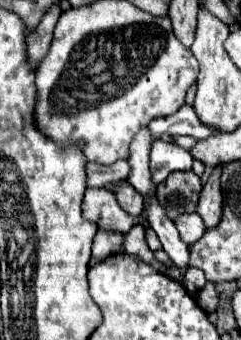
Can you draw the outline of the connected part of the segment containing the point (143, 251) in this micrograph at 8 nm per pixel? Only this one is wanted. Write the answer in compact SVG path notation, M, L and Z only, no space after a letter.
M143 225L133 227L133 229L123 237L123 245L121 245L119 253L143 257L143 259L149 261L149 265L153 265L155 269L159 269L161 273L167 273L167 267L165 267L163 263L159 263L159 261L155 259L155 255L151 253L151 249L147 247L147 243L145 243L145 227L143 227Z

